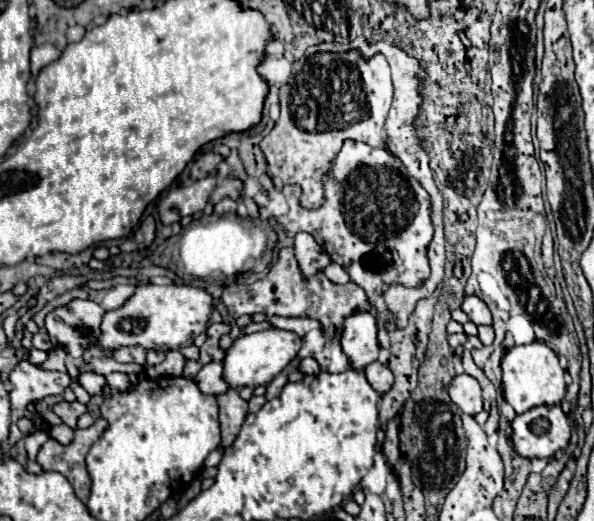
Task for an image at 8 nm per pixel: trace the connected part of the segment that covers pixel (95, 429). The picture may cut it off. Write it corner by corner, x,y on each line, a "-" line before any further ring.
100,417
88,429
78,429
74,433
74,441
70,445
60,445
58,441
46,441
38,451
38,463
44,471
58,471
62,473
76,491
80,501
88,501
90,497
90,475
86,469
86,455
92,443
102,435
106,429
106,421

